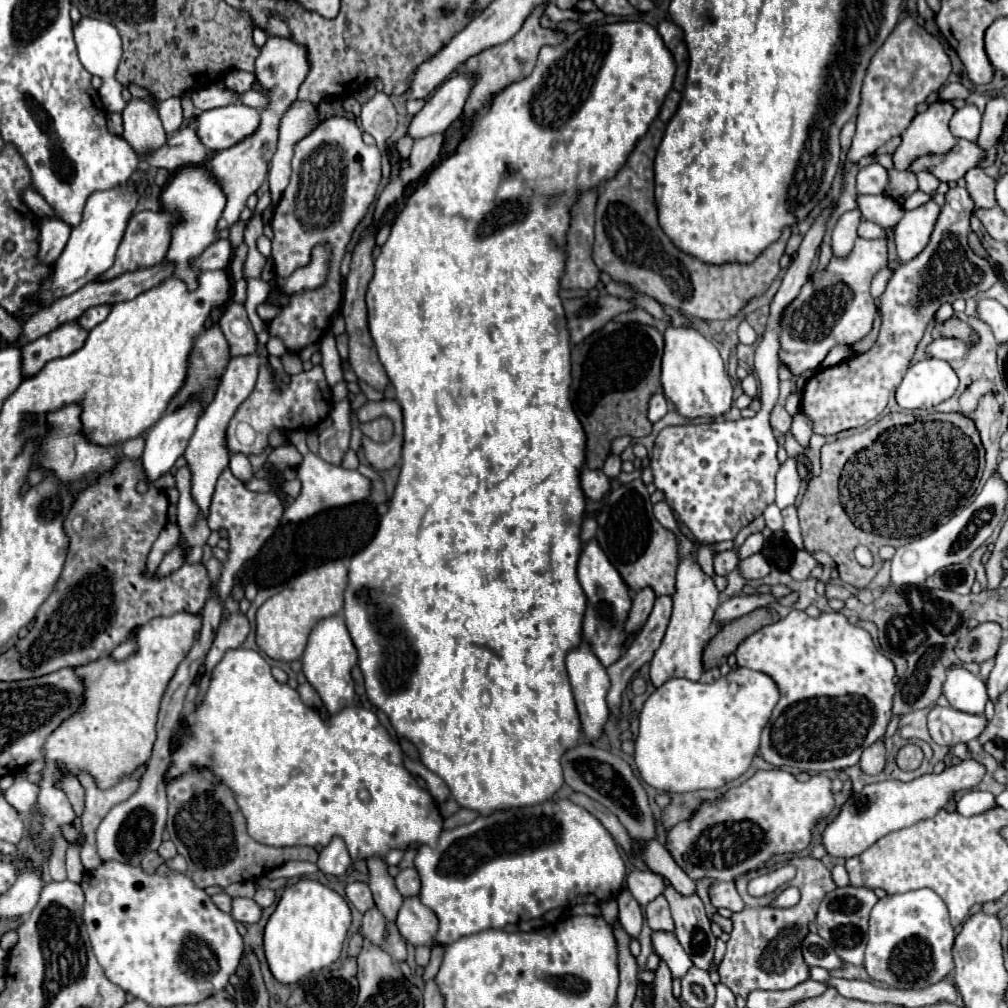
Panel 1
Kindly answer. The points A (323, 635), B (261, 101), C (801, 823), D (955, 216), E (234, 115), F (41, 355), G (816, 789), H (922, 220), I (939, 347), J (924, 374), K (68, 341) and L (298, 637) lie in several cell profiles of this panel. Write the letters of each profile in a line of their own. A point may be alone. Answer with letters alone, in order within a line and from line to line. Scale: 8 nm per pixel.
A
B
C G
D
E
F K
H
I
J
L

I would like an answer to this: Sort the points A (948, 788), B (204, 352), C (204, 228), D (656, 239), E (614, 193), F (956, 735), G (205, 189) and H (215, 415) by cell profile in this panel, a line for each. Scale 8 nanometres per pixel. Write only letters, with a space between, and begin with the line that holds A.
A
B
C G
D E
F
H

